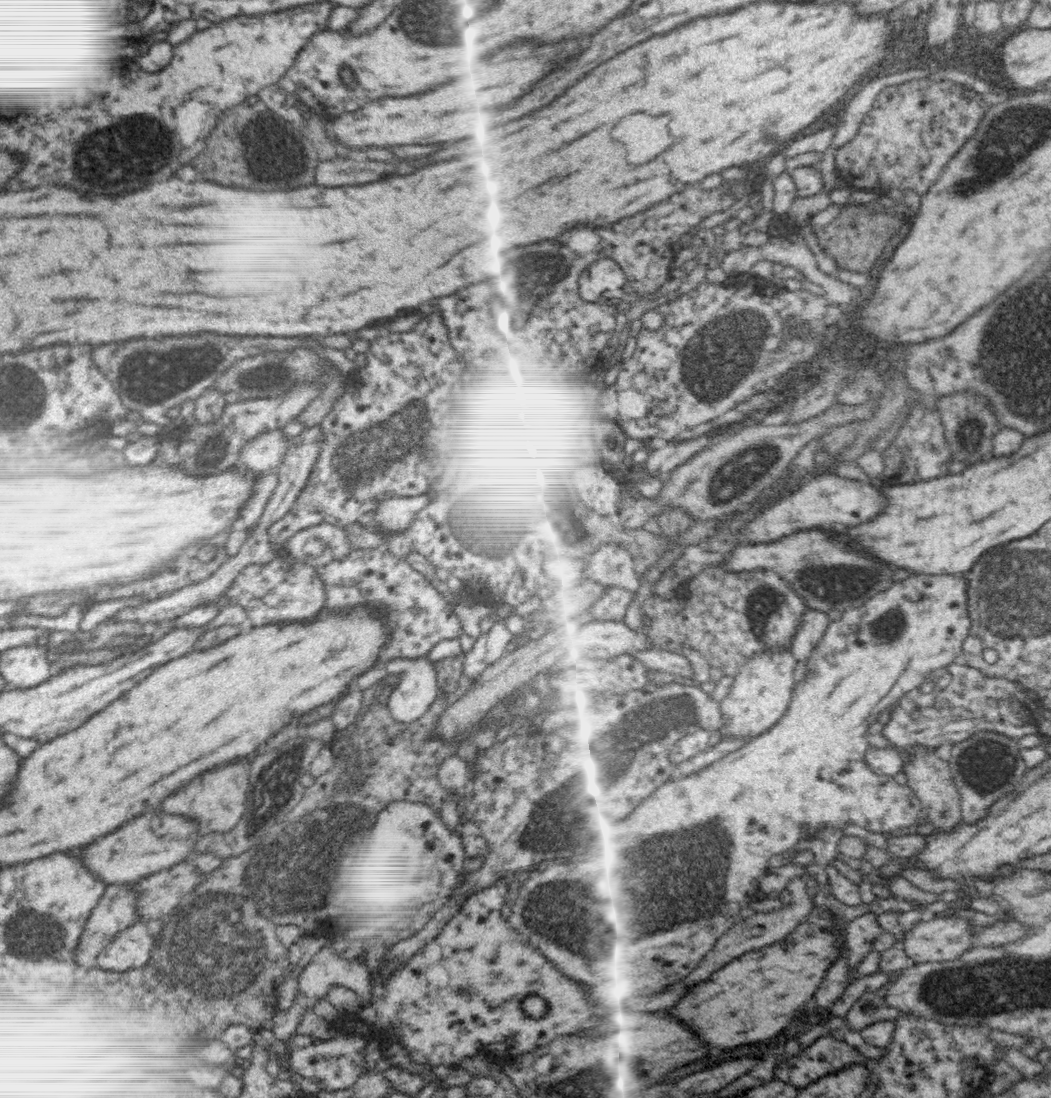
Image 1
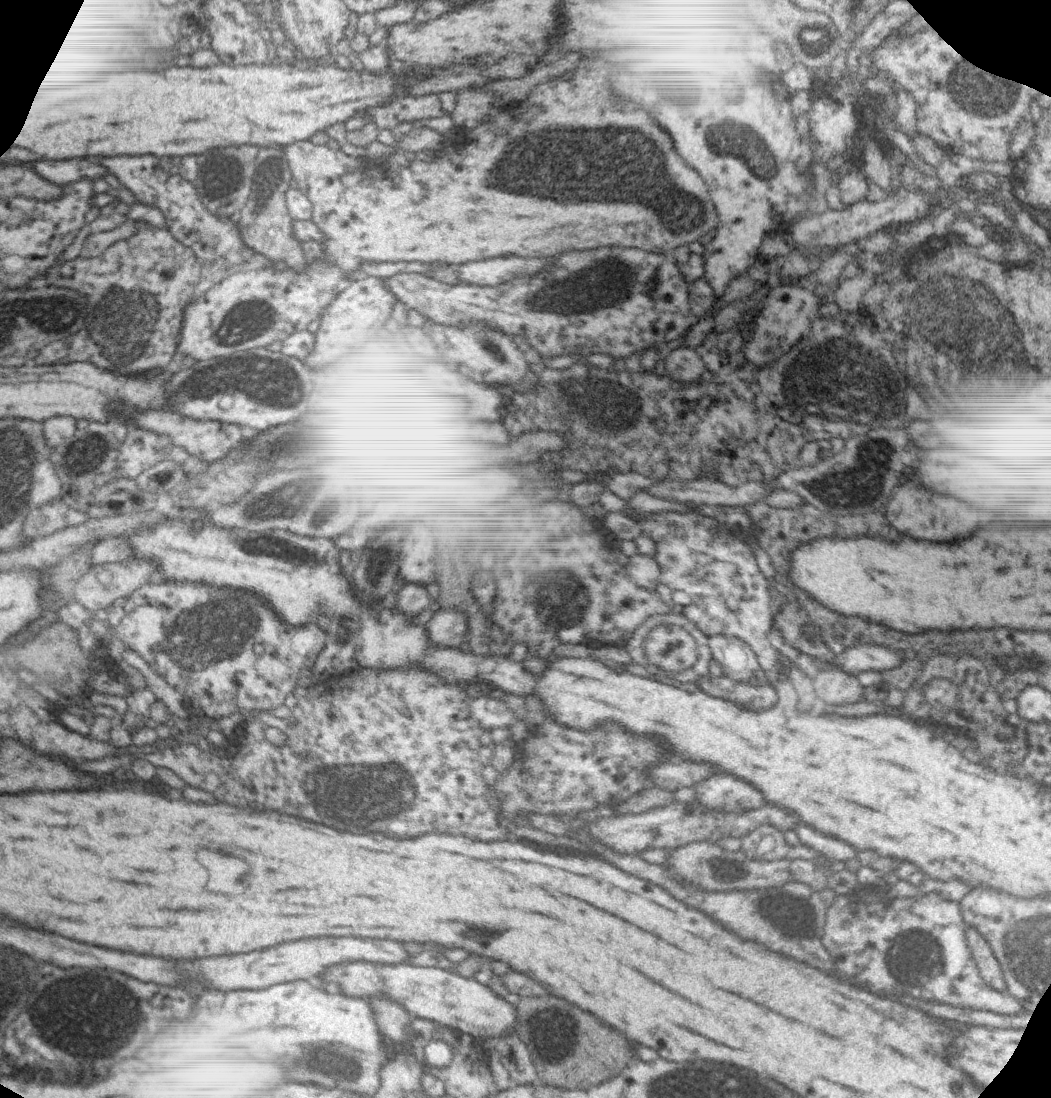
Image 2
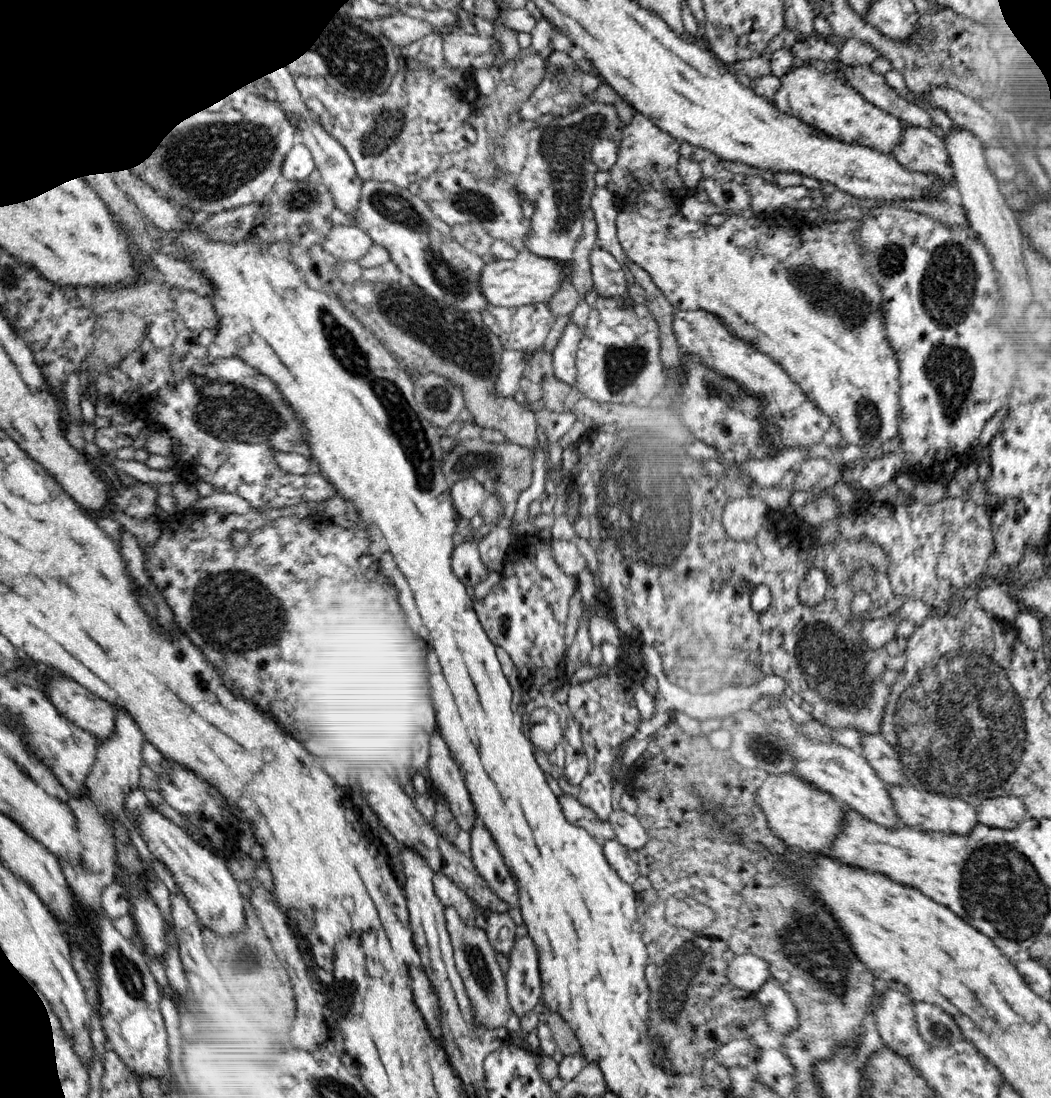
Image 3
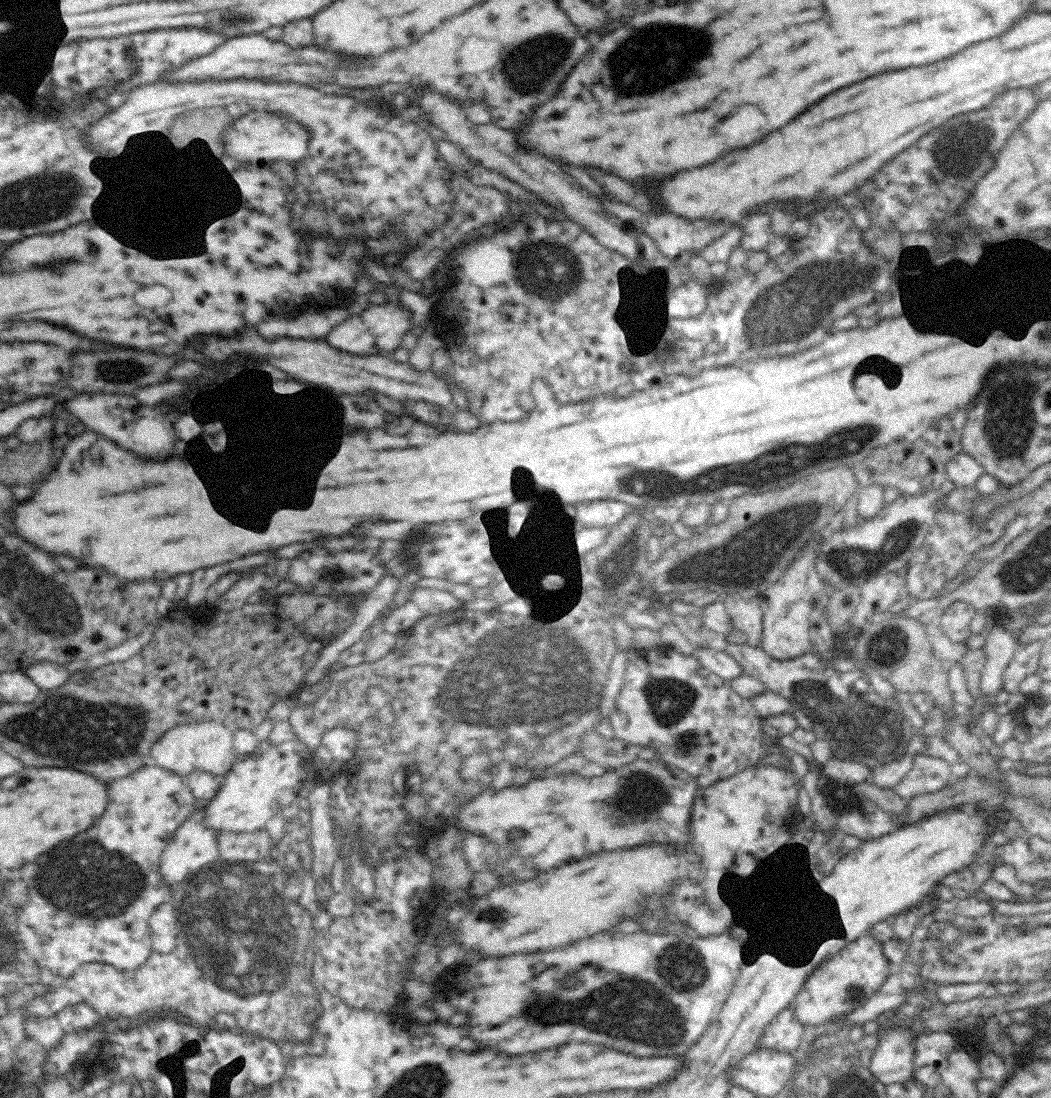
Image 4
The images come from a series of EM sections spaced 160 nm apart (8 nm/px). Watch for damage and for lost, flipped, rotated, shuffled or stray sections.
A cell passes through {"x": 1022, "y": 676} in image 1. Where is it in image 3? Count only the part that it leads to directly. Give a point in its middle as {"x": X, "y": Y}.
{"x": 403, "y": 134}

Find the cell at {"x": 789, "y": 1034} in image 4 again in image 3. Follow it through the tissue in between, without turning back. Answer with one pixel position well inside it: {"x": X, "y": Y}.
{"x": 920, "y": 149}

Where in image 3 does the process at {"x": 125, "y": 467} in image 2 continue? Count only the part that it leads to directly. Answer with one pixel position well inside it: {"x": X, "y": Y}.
{"x": 350, "y": 242}

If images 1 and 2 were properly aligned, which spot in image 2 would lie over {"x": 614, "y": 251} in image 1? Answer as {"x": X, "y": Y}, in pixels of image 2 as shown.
{"x": 281, "y": 776}

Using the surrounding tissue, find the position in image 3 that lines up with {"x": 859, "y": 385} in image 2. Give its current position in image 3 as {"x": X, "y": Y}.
{"x": 852, "y": 681}

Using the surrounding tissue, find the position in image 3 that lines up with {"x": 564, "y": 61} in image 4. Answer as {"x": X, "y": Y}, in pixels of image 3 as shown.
{"x": 18, "y": 650}

